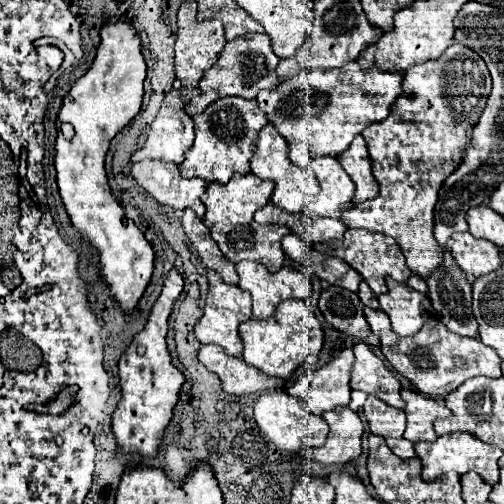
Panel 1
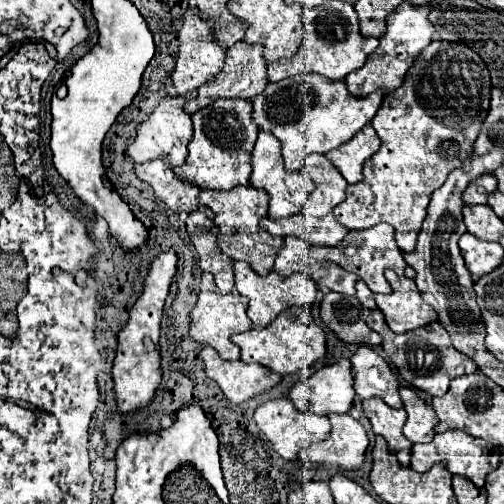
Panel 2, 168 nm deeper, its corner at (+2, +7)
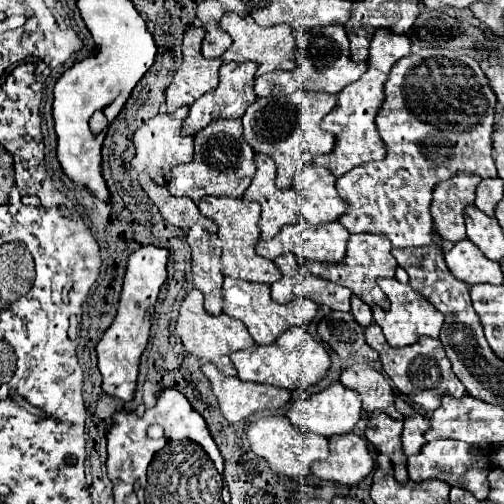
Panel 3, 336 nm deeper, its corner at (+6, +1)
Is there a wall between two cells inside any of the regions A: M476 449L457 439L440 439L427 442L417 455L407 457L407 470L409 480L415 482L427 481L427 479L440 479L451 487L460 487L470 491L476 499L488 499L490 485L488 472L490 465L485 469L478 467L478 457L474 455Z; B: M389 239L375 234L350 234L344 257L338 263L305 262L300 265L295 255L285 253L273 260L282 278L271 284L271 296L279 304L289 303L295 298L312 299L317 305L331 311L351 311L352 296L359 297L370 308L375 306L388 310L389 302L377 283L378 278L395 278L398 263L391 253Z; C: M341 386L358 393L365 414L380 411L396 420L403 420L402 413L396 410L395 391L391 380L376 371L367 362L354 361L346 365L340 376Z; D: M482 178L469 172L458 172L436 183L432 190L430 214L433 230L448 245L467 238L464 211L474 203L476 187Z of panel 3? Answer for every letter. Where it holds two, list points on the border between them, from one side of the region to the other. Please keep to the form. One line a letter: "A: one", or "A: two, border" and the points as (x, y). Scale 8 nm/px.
A: one
B: two, border (302, 266), (313, 275), (320, 278), (323, 277), (346, 287), (353, 295)
C: one
D: one

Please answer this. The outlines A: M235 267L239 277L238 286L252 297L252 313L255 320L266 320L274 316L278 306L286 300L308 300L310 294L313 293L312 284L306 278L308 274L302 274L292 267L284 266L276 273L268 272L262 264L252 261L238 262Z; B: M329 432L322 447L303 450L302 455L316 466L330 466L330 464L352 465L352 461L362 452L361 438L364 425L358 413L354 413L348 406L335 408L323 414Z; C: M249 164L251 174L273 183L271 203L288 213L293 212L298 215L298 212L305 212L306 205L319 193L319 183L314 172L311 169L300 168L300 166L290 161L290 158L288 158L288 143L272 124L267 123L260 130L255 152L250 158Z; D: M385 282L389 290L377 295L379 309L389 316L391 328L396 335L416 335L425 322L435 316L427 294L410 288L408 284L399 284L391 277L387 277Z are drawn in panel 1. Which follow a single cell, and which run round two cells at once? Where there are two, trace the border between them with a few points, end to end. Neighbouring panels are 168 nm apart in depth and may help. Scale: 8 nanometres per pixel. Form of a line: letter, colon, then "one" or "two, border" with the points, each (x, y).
A: one
B: one
C: one
D: one

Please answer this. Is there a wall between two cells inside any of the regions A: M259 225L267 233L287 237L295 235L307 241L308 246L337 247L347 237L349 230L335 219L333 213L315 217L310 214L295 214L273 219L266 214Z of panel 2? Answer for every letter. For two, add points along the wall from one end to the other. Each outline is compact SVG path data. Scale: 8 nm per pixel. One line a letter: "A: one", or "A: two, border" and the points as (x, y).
A: one

